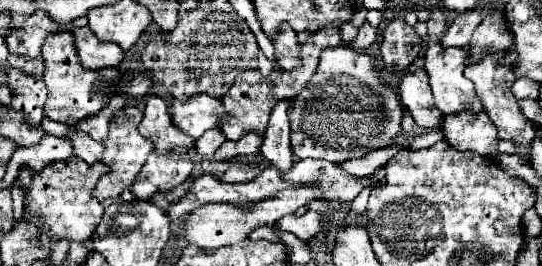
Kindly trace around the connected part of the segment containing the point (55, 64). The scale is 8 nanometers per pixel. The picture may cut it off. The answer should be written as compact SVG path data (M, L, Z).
M56 32L50 34L42 46L42 60L44 60L44 82L48 88L48 100L44 102L44 114L50 120L62 122L66 126L76 126L76 122L94 116L108 104L116 90L120 88L120 70L106 68L104 70L84 70L76 56L74 36L72 32Z

